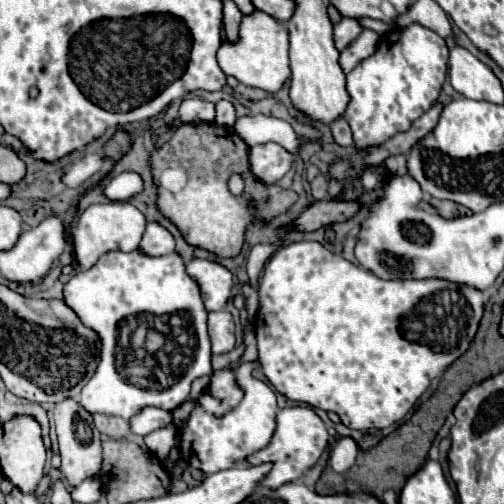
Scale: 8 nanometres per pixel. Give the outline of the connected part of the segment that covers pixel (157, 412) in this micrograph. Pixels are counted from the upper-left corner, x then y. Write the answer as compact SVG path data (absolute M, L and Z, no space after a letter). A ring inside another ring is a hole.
M144 407L140 413L136 413L134 417L128 419L130 423L130 431L134 435L148 435L154 429L160 429L168 423L172 423L172 413L164 411L164 409L156 409L156 407Z

